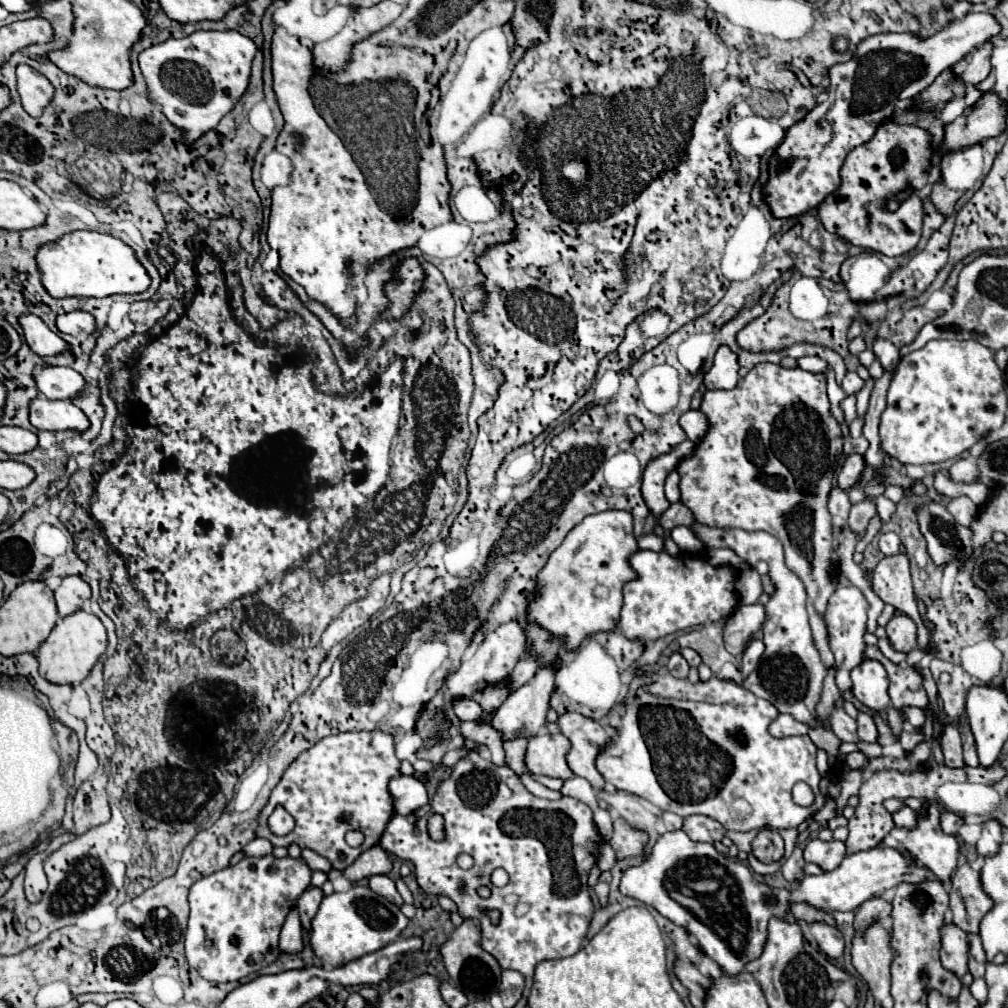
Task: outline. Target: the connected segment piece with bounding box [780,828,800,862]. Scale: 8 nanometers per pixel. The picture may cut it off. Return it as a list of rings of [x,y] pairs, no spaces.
[[[792,828],[792,830],[780,830],[780,836],[784,840],[785,852],[782,862],[792,854],[792,850],[796,848],[796,840],[798,840],[798,828]]]

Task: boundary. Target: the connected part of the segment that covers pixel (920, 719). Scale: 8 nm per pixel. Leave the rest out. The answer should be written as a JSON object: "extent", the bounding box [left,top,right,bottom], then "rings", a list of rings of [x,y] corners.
{"extent":[904,708,926,730],"rings":[[[904,708],[904,718],[916,728],[916,730],[922,730],[924,722],[926,722],[926,714],[922,708]]]}

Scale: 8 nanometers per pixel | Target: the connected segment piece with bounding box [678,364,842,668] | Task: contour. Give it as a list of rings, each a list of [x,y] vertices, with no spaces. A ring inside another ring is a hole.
[[[756,364],[744,378],[738,380],[736,388],[732,390],[708,390],[702,396],[702,404],[700,410],[706,414],[710,428],[708,434],[698,442],[694,456],[690,456],[690,460],[682,460],[682,464],[678,466],[678,474],[680,474],[680,492],[682,498],[680,502],[684,506],[690,508],[690,512],[694,514],[694,520],[706,524],[706,526],[716,526],[716,528],[742,528],[742,530],[764,530],[772,536],[776,536],[782,544],[784,544],[784,552],[786,552],[786,564],[788,568],[802,580],[806,594],[808,594],[808,616],[810,616],[810,628],[812,628],[812,636],[814,636],[814,646],[822,656],[822,662],[826,668],[836,668],[834,666],[834,654],[830,652],[828,646],[828,630],[824,624],[824,612],[826,612],[826,604],[828,598],[834,594],[836,590],[836,580],[834,580],[834,572],[832,572],[832,516],[826,508],[828,504],[828,494],[832,490],[832,480],[834,480],[834,472],[836,472],[836,464],[838,464],[838,454],[842,452],[842,436],[838,436],[840,432],[840,424],[836,422],[836,418],[830,414],[830,402],[826,396],[826,378],[800,370],[800,368],[782,368],[780,364]]]

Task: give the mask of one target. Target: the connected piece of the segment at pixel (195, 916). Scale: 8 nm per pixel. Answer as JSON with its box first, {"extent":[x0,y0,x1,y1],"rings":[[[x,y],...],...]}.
{"extent":[186,858,310,982],"rings":[[[242,858],[236,866],[214,872],[198,880],[190,888],[190,920],[186,930],[186,960],[202,978],[214,982],[232,982],[258,972],[280,956],[278,936],[288,912],[294,908],[298,896],[310,884],[310,868],[302,858]]]}

